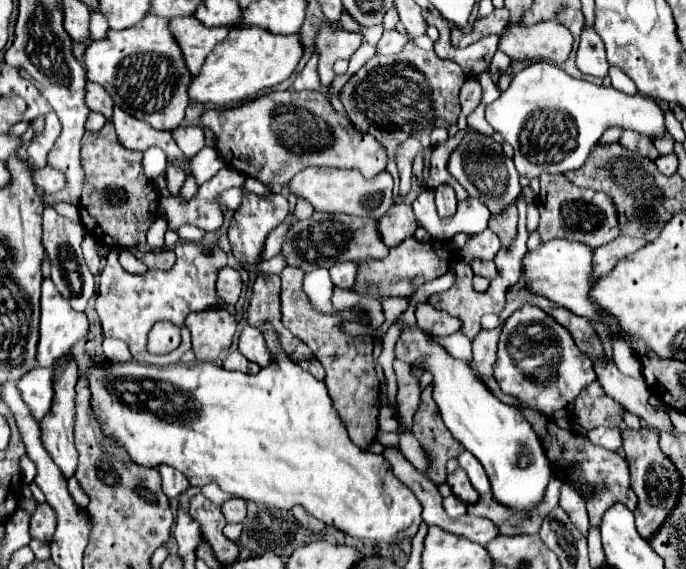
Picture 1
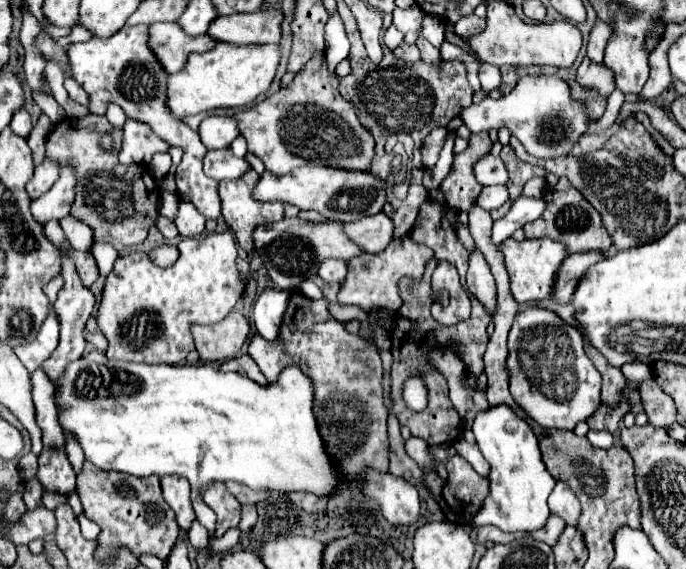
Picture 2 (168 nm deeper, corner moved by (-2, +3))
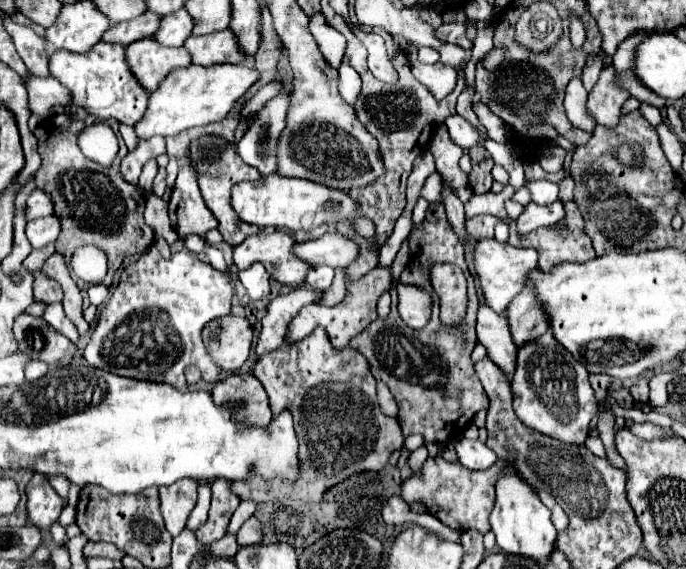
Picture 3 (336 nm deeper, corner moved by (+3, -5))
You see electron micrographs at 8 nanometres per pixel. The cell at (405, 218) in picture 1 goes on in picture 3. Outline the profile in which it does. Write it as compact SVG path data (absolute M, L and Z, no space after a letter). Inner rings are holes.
M328 230L322 238L308 240L302 244L296 244L294 254L312 266L332 266L332 268L346 268L358 258L360 246L342 236L338 230Z

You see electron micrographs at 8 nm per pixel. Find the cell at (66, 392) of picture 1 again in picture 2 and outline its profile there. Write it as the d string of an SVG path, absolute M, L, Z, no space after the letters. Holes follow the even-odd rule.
M43 450L35 478L41 482L45 492L67 496L75 490L73 468L63 450Z

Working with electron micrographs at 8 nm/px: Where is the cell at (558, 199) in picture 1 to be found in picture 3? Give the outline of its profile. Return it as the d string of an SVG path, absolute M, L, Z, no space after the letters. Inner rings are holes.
M570 202L568 216L564 216L564 220L560 224L554 224L552 228L538 228L536 232L530 232L530 234L518 234L514 230L514 226L510 224L510 240L508 240L508 244L536 248L538 254L540 254L538 266L540 266L542 272L550 272L552 268L556 268L562 262L584 264L588 260L596 258L596 252L592 248L592 240L588 240L588 234L584 232L584 220L582 220L582 216L580 216L580 212L578 212L578 208L576 208L574 202Z

